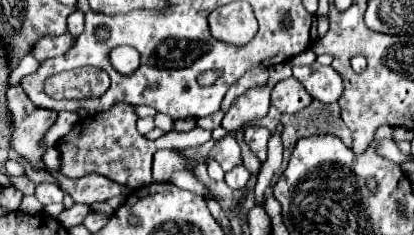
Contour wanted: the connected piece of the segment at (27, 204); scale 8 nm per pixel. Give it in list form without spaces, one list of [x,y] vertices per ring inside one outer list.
[[[35,195],[23,197],[23,201],[21,201],[21,205],[19,205],[19,211],[23,211],[23,213],[39,213],[41,209],[43,209],[43,207],[41,207],[41,203],[37,201]]]

